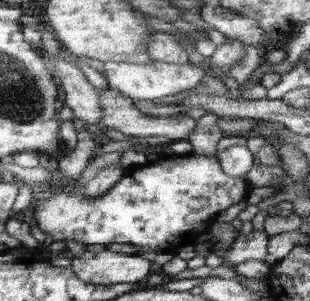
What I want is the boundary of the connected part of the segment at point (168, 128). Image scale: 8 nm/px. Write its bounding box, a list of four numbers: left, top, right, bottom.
[98,89,199,143]

